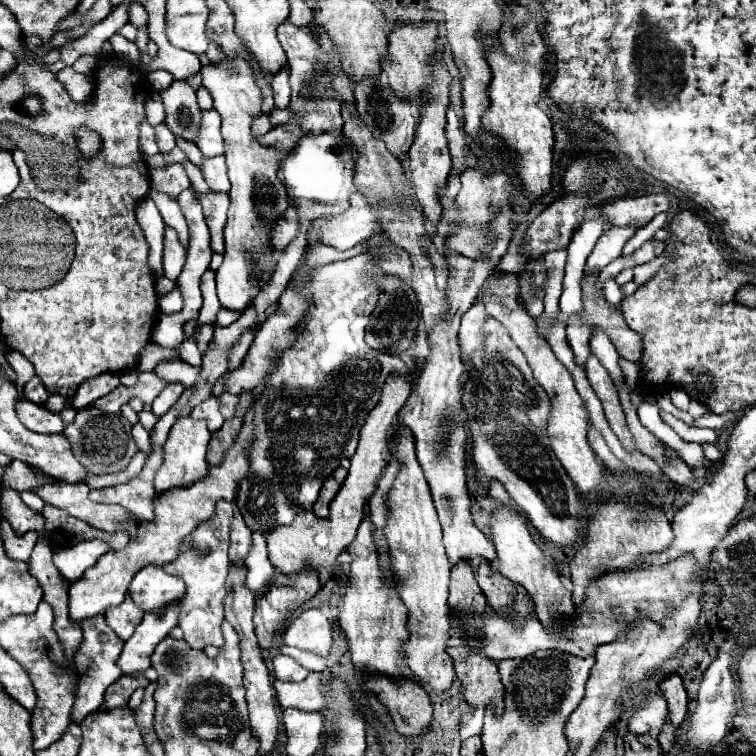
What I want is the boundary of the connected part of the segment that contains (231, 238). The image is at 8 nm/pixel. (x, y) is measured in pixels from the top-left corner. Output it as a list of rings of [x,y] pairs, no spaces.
[[[223,57],[223,61],[219,63],[205,65],[201,77],[203,87],[209,89],[213,97],[213,109],[219,111],[223,119],[221,133],[225,139],[225,157],[231,181],[231,207],[225,225],[225,259],[223,265],[217,269],[217,297],[223,307],[241,311],[253,301],[255,293],[253,283],[249,281],[247,251],[267,247],[269,225],[289,207],[289,199],[283,191],[283,185],[277,179],[279,163],[287,153],[259,145],[255,141],[255,135],[251,133],[251,123],[255,115],[261,115],[261,91],[255,85],[253,69],[247,61],[239,57]]]

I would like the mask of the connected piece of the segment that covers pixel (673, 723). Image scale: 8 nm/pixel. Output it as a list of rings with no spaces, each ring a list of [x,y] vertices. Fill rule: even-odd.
[[[669,675],[667,679],[663,679],[659,683],[659,689],[663,691],[663,697],[667,701],[667,723],[663,725],[661,733],[659,733],[659,739],[669,739],[671,743],[675,741],[675,729],[681,725],[685,713],[687,713],[687,695],[685,695],[685,689],[683,689],[683,683],[681,683],[681,677],[679,675]]]

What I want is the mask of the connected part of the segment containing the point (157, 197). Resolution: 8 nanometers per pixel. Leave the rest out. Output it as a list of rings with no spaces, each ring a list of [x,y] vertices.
[[[151,189],[149,197],[155,201],[157,209],[161,211],[161,217],[163,217],[165,225],[169,225],[169,227],[173,227],[177,231],[181,245],[187,249],[187,245],[189,245],[189,231],[187,231],[187,223],[185,223],[185,217],[181,213],[179,203],[175,199],[169,199],[163,193],[157,193],[155,189]]]

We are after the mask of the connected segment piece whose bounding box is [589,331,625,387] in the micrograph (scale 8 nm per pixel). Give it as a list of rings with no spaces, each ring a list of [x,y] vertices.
[[[595,331],[595,335],[589,341],[591,353],[600,361],[601,365],[609,371],[609,377],[613,379],[613,383],[619,387],[623,385],[623,373],[619,367],[619,355],[615,351],[615,345],[611,343],[611,339],[603,333],[603,331]]]

